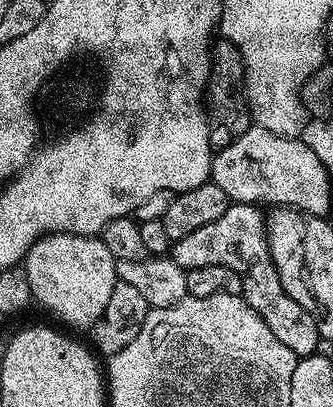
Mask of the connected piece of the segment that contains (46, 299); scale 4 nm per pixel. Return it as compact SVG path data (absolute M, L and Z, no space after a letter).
M47 233L45 237L41 237L31 249L26 252L24 258L24 268L28 275L28 287L32 287L32 295L37 304L42 304L48 312L54 317L59 317L63 321L63 326L71 325L74 329L93 330L94 324L100 319L100 315L104 315L104 307L108 307L108 299L112 296L112 287L118 284L118 267L115 262L112 251L108 251L108 247L104 247L101 236L84 237L82 235L72 235L71 233Z

